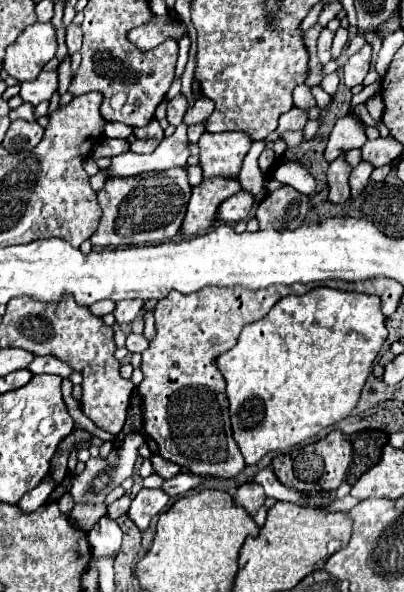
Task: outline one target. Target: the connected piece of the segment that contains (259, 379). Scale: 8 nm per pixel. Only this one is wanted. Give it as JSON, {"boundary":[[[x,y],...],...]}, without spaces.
{"boundary":[[[314,288],[302,296],[286,296],[272,306],[266,318],[244,326],[236,346],[218,356],[216,366],[226,378],[234,438],[246,464],[256,464],[270,450],[282,450],[306,442],[322,428],[352,412],[388,336],[380,302],[378,296],[332,288]]]}

